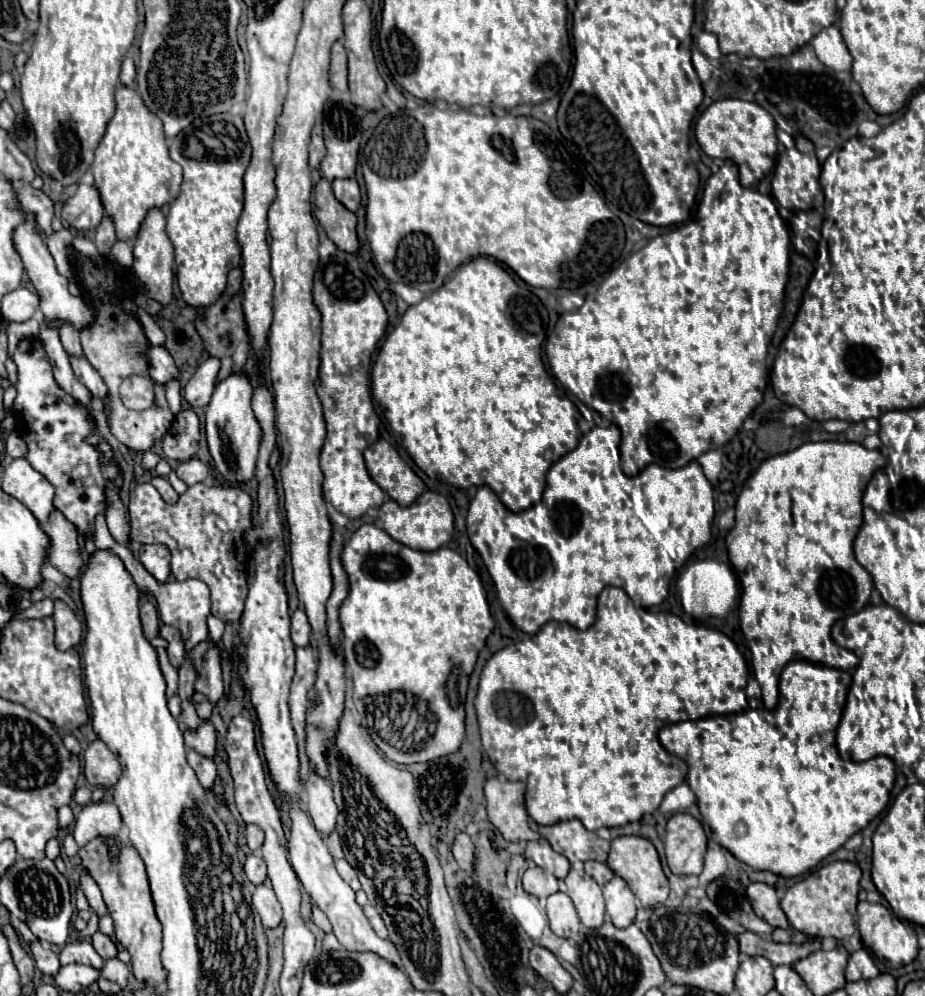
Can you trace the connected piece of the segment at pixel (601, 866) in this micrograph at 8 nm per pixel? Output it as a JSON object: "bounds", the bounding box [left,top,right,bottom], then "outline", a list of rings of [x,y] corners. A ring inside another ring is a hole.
{"bounds":[585,861,615,885],"outline":[[[585,861],[585,873],[589,873],[599,885],[605,885],[615,877],[615,873],[605,863],[599,861]]]}

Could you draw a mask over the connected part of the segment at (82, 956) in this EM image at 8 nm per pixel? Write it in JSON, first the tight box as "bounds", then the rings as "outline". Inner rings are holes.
{"bounds":[59,941,105,969],"outline":[[[75,941],[75,943],[67,943],[63,947],[63,951],[59,953],[59,961],[61,965],[69,965],[69,963],[83,963],[89,965],[93,969],[101,969],[105,959],[101,959],[101,955],[93,949],[91,943],[87,941]]]}

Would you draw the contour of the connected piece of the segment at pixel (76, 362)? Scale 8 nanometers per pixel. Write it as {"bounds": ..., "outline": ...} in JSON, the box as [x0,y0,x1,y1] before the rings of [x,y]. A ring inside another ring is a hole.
{"bounds":[71,357,107,397],"outline":[[[71,357],[71,367],[75,371],[75,375],[79,377],[79,381],[95,395],[95,397],[105,397],[107,395],[107,387],[101,381],[99,373],[93,369],[93,365],[89,365],[89,361],[85,361],[85,357]]]}

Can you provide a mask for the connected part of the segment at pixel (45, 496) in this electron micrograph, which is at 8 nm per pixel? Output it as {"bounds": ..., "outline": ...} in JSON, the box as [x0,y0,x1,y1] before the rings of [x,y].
{"bounds":[1,459,55,525],"outline":[[[13,459],[9,467],[5,469],[5,475],[1,479],[1,489],[21,501],[43,525],[49,517],[49,513],[55,509],[53,507],[53,493],[55,489],[51,483],[35,471],[27,459]]]}

